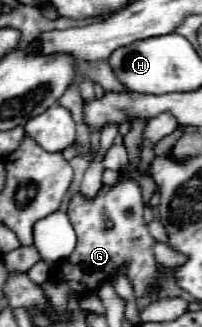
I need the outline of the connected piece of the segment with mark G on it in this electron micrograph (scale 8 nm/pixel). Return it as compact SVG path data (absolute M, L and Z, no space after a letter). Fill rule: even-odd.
M127 180L119 182L113 188L103 186L95 200L85 200L81 194L75 194L69 202L67 214L77 232L77 246L73 254L57 268L57 276L41 284L49 302L57 310L65 310L69 292L85 294L87 290L95 290L103 280L109 280L113 274L117 274L125 260L131 262L127 274L133 282L135 296L147 294L159 272L159 266L153 258L155 240L149 236L147 226L143 222L143 200L139 184L135 180ZM107 218L113 220L113 228L105 228Z

